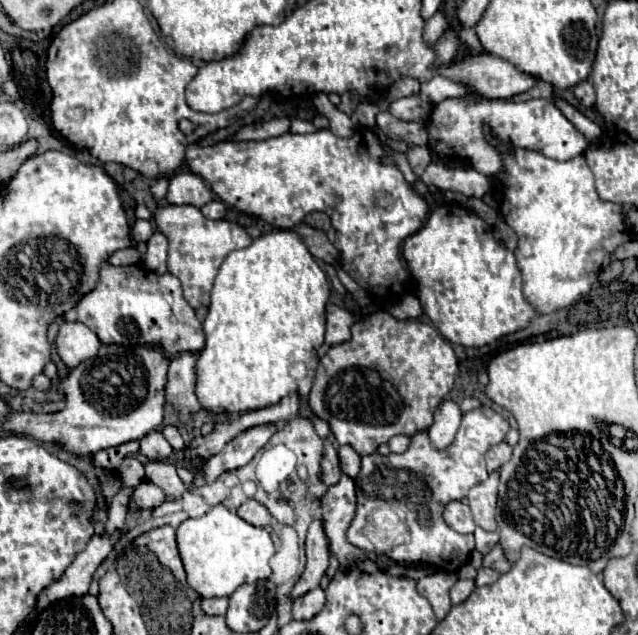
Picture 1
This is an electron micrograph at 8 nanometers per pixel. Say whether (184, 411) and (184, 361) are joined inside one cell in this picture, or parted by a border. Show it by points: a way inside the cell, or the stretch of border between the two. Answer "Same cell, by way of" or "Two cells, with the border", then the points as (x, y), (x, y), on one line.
Same cell, by way of (187, 386)

